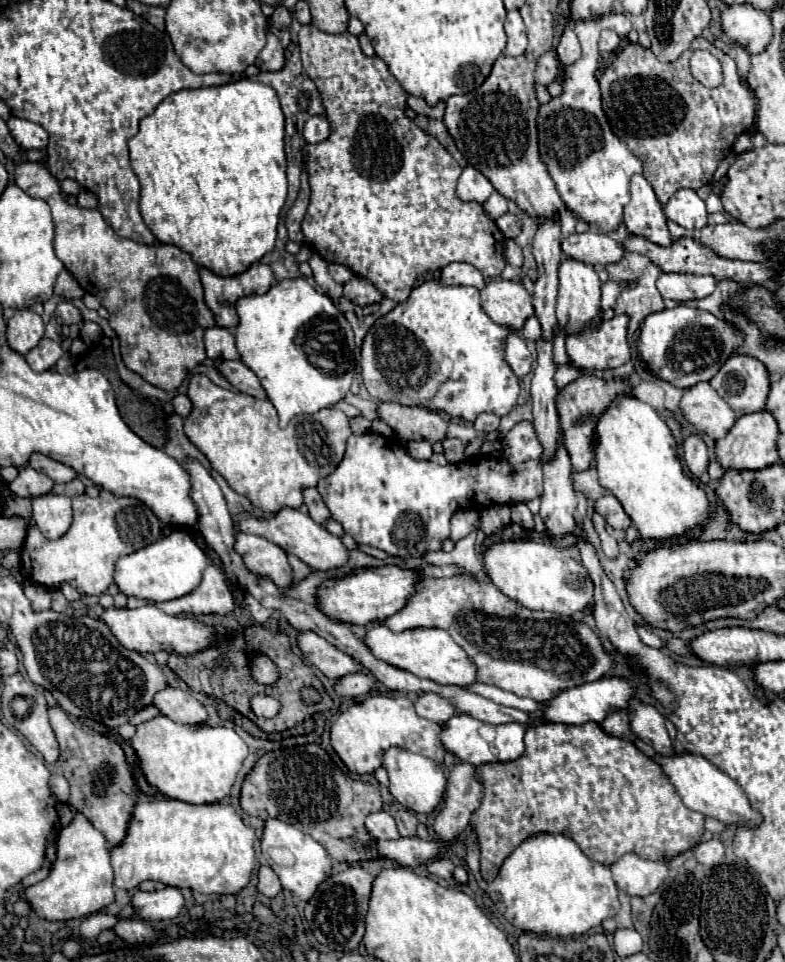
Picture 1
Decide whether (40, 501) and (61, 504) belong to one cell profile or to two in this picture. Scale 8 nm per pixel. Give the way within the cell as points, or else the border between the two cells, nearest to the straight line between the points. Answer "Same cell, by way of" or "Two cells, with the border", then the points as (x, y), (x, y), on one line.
Same cell, by way of (45, 500)

